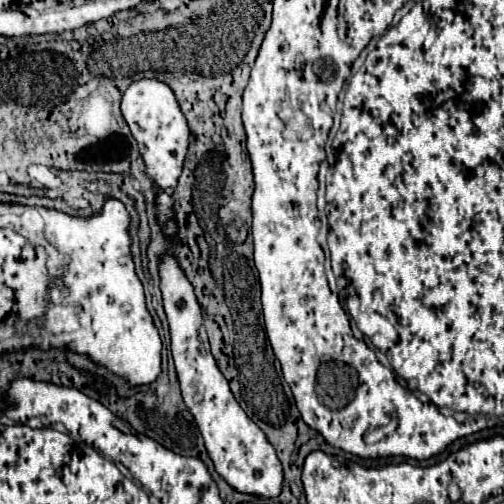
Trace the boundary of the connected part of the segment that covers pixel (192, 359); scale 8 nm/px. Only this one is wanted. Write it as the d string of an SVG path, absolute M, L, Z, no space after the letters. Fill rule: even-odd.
M174 255L162 257L160 263L162 277L162 295L164 295L164 311L168 315L170 335L172 335L172 357L182 389L184 403L188 411L194 415L194 421L204 437L206 451L220 473L220 477L236 491L244 495L256 495L262 499L278 497L282 493L284 471L276 457L274 447L262 433L262 429L242 411L238 401L234 399L226 377L220 373L208 345L202 311L196 301L194 289Z

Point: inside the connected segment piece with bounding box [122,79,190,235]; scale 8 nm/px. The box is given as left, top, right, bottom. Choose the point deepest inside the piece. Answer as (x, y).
(150, 108)

